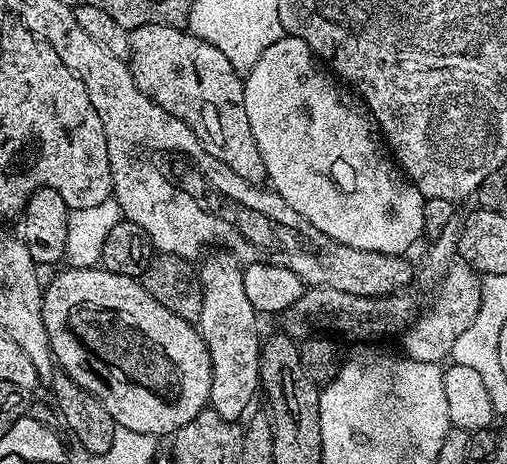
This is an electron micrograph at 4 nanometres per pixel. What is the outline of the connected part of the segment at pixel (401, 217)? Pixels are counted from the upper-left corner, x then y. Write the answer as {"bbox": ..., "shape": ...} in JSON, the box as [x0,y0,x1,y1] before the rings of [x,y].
{"bbox":[243,36,426,255],"shape":[[[288,36],[278,37],[277,42],[271,44],[271,48],[267,48],[267,52],[263,52],[263,56],[257,62],[254,62],[252,69],[244,75],[243,81],[245,84],[247,120],[251,120],[251,132],[255,136],[255,144],[259,144],[259,156],[263,156],[265,177],[268,185],[277,191],[277,195],[283,200],[287,200],[287,204],[291,204],[291,208],[295,208],[295,212],[299,212],[299,216],[303,216],[308,222],[315,224],[315,228],[319,228],[319,232],[331,236],[331,240],[335,240],[339,244],[347,244],[351,248],[357,248],[363,252],[399,255],[409,252],[405,250],[411,249],[416,244],[417,237],[422,237],[425,234],[425,229],[423,228],[423,204],[426,199],[421,195],[419,188],[414,182],[410,182],[405,177],[401,167],[395,164],[390,151],[380,141],[377,143],[373,139],[375,136],[378,137],[379,134],[377,123],[373,121],[372,117],[360,105],[357,105],[358,107],[352,106],[341,95],[340,88],[342,89],[342,87],[322,69],[314,55],[313,49],[306,42],[298,38]]]}

